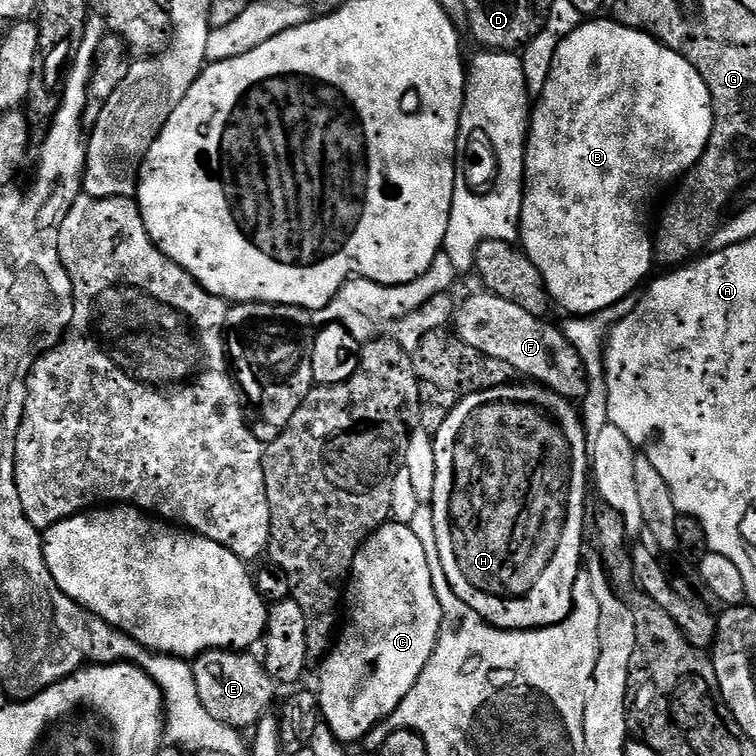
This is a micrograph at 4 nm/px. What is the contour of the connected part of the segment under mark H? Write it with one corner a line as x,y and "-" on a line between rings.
520,382
524,384
504,384
501,388
484,388
474,390
468,396
463,396
460,403
452,407
448,417
442,422
442,426
434,433
432,445
434,446
434,490
432,491
432,499
430,507
434,514
434,534
438,534
438,554
440,559
438,563
442,566
442,570
446,570
446,578
450,582
450,586
454,590
454,594
458,594
461,605
467,611
477,612
486,623
491,624
494,628
502,628
505,630
531,630
534,628
548,628
552,624
561,624
572,612
572,605
576,595
576,580
582,574
582,560
580,564
580,555
584,552
584,516
580,513
580,499
587,492
590,492
590,441
584,433
584,421
581,420
577,405
573,401
568,400
564,396
559,396
550,389
537,386
532,382

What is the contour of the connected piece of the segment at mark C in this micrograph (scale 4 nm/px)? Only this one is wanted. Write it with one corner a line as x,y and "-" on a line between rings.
395,522
380,527
354,558
350,577
352,601
346,604
348,621
345,624
343,621
340,641
338,636
318,668
318,699
323,723
328,724
334,738
345,746
359,745
376,724
382,723
410,694
426,662
430,662
436,640
440,636
442,619
442,609
434,594
434,582
430,578
432,566
426,562
426,550
418,534
414,534
411,526

